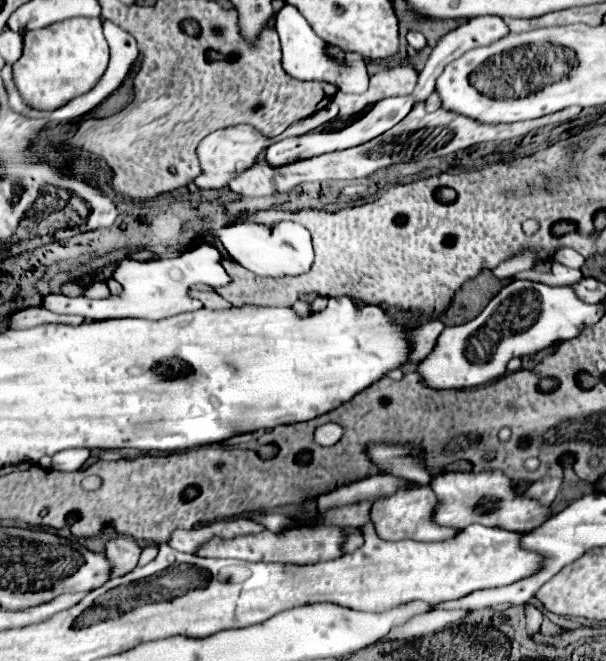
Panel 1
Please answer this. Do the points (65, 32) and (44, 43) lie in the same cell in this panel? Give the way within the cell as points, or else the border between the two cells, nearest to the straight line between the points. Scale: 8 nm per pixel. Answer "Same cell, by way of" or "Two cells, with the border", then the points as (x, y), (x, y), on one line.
Same cell, by way of (56, 43)

